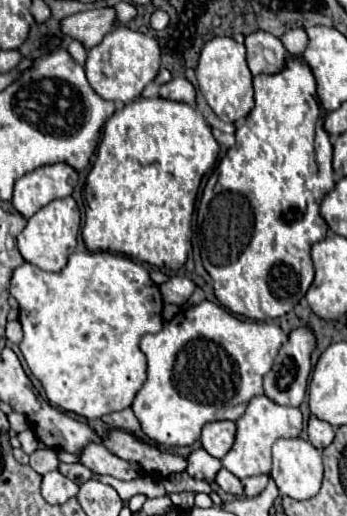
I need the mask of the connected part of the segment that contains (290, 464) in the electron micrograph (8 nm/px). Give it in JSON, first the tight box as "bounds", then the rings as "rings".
{"bounds":[271,438,323,500],"rings":[[[279,438],[273,444],[273,470],[271,470],[271,478],[275,480],[279,492],[283,496],[295,498],[295,500],[307,500],[313,498],[319,488],[321,488],[321,480],[323,480],[323,464],[321,464],[321,452],[307,440],[303,438]]]}

